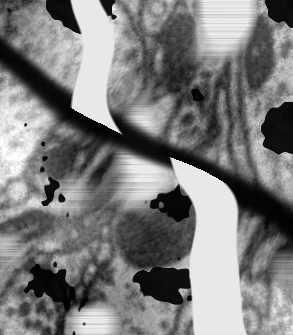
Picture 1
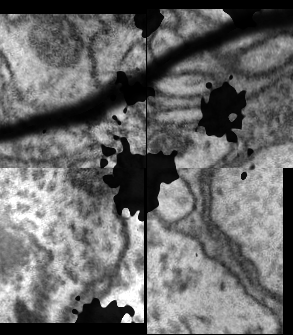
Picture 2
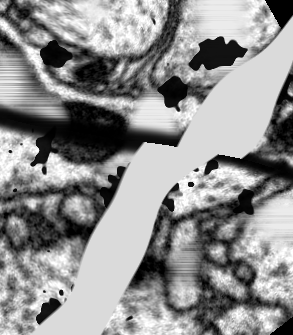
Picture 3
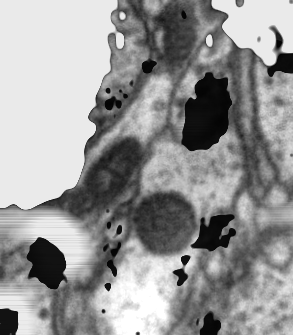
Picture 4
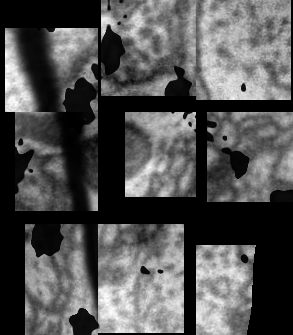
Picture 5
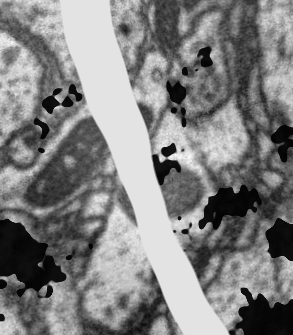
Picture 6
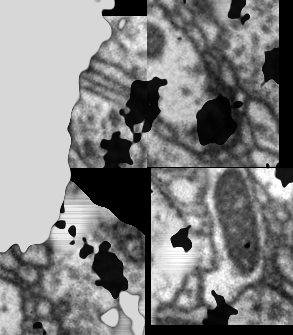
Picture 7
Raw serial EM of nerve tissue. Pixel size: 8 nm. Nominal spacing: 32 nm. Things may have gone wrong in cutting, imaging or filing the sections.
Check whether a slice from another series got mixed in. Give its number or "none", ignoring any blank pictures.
2

